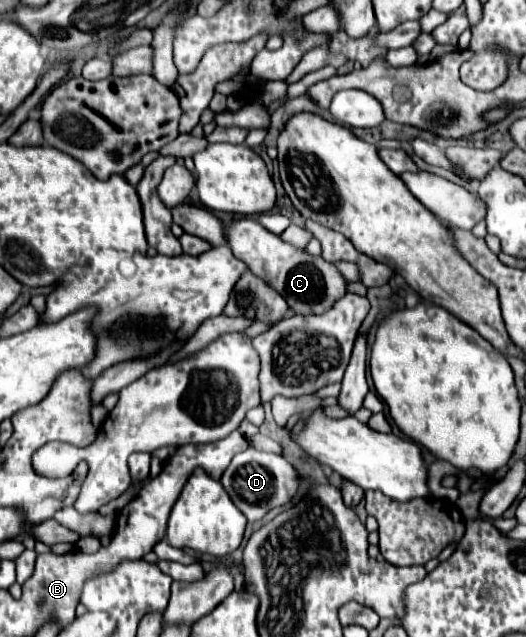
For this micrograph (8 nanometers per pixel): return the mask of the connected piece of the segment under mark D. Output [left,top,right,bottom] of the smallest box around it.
[221,447,297,521]

